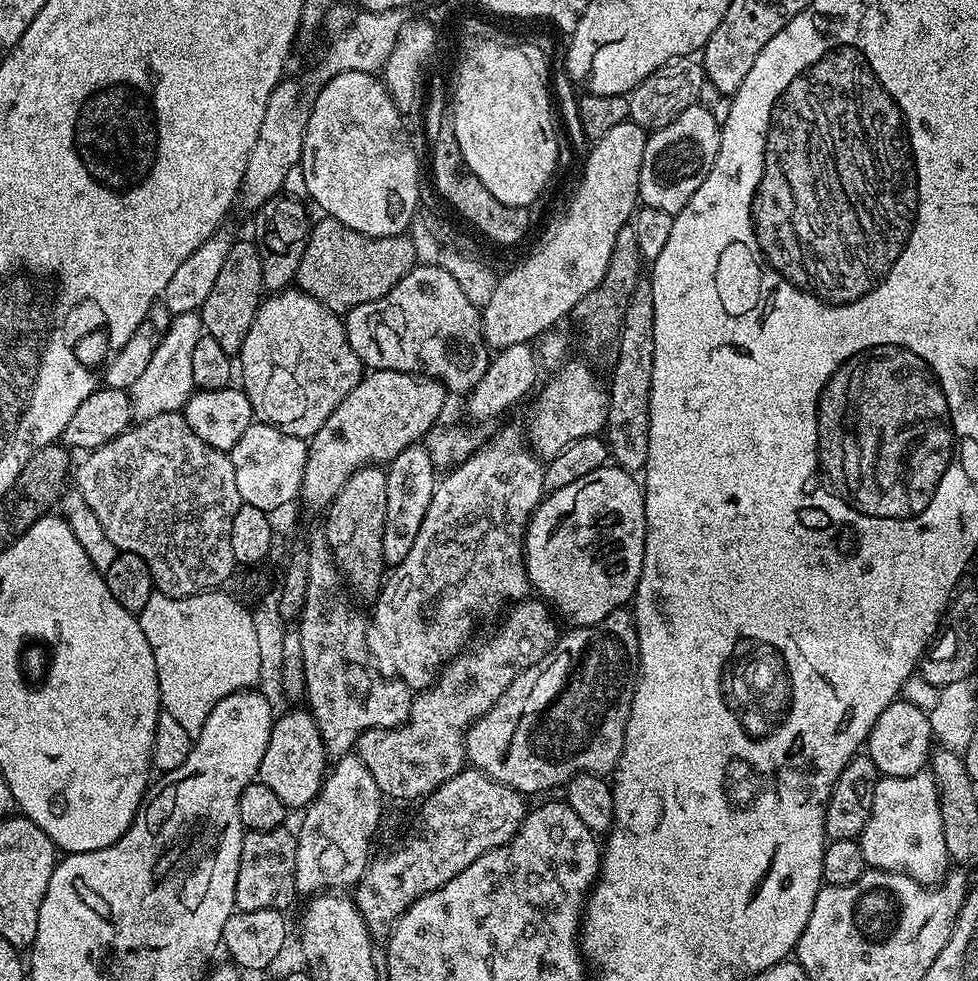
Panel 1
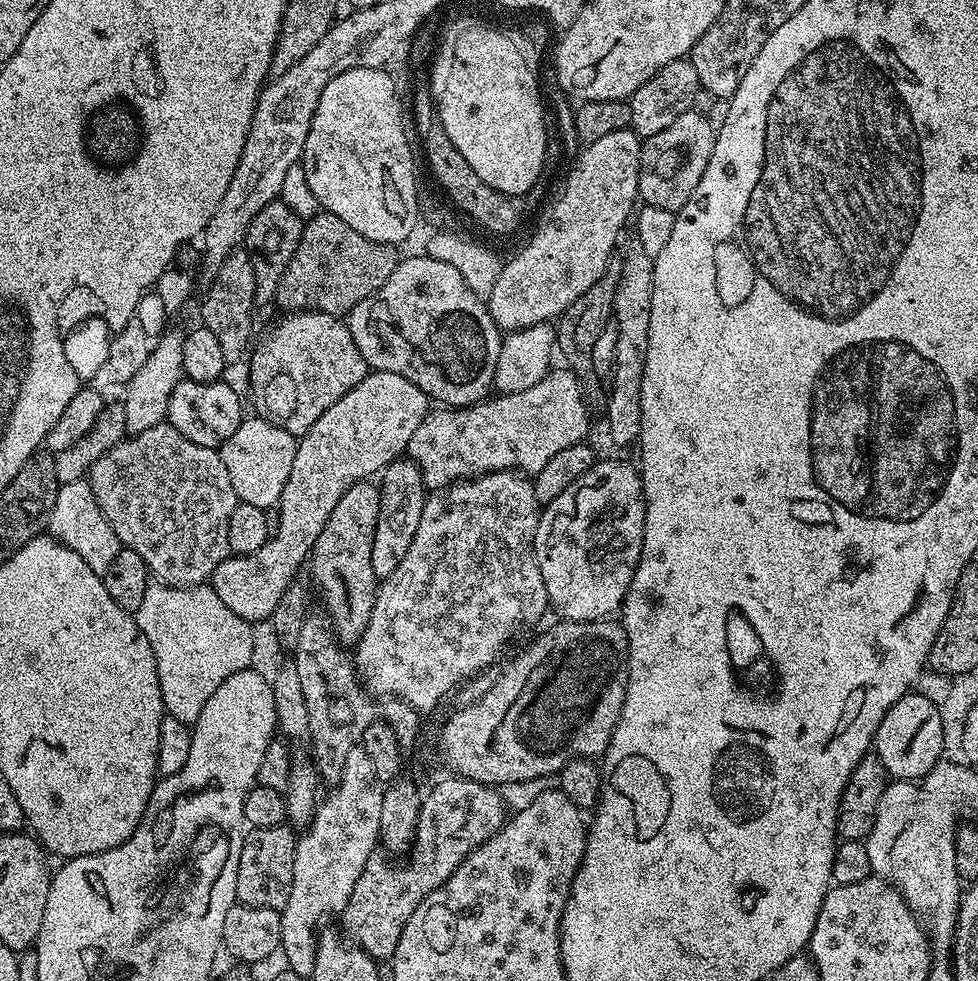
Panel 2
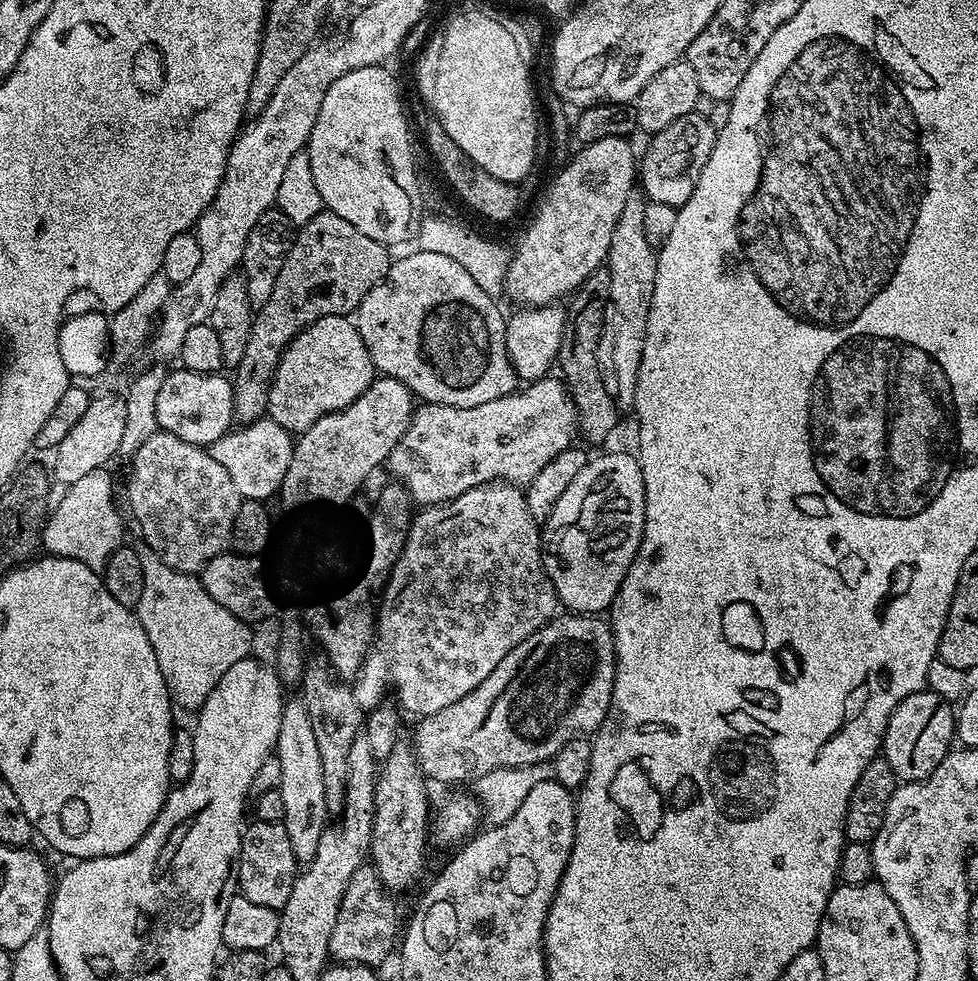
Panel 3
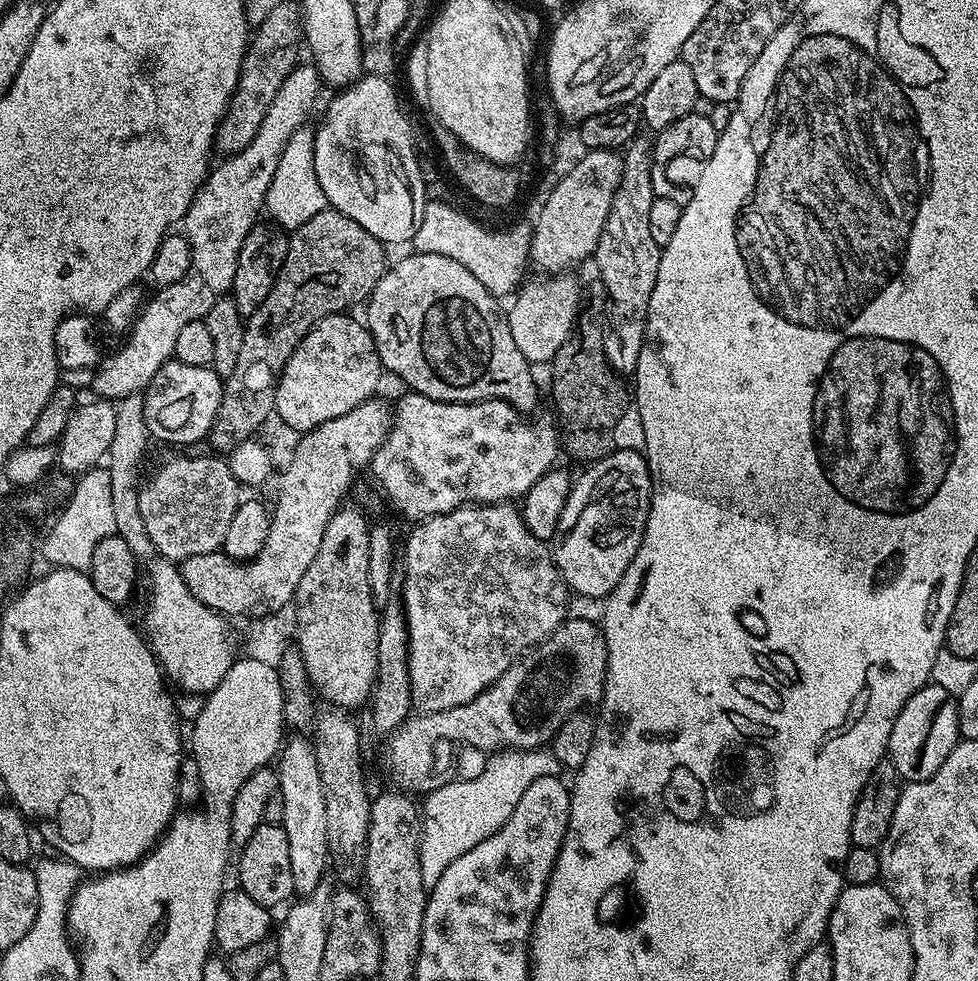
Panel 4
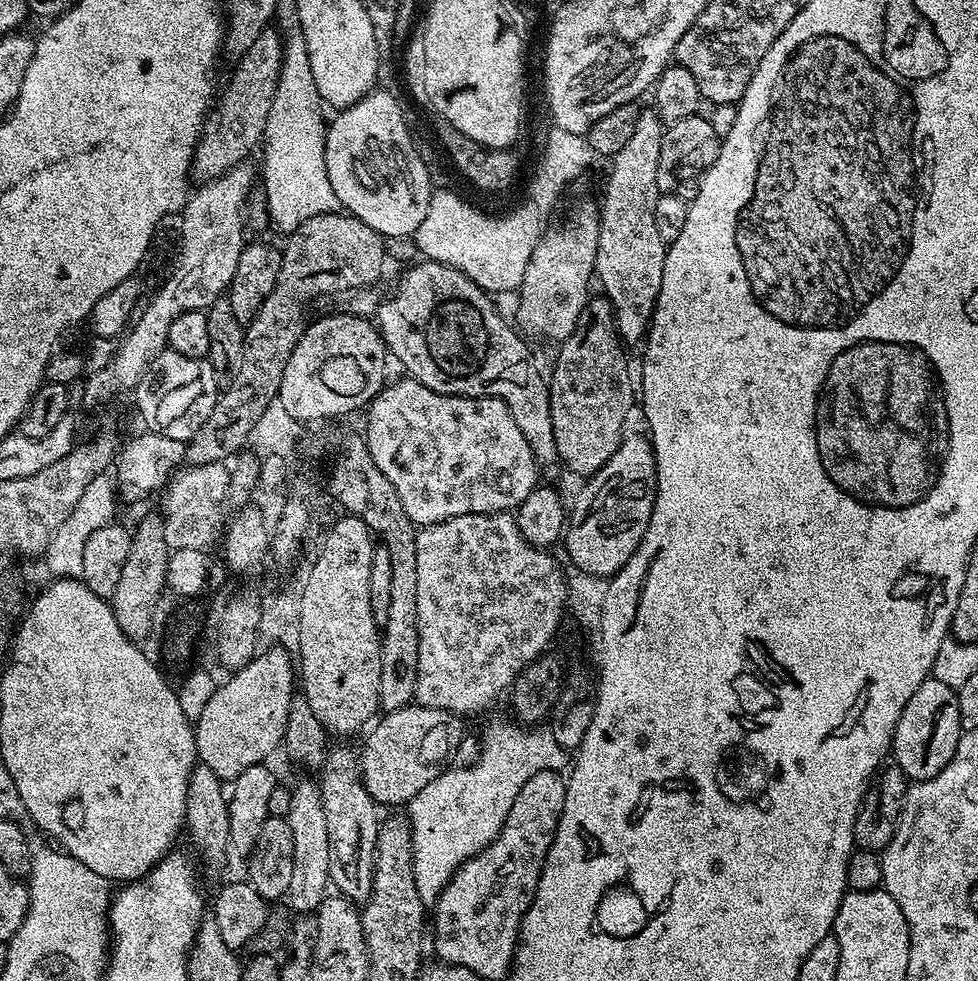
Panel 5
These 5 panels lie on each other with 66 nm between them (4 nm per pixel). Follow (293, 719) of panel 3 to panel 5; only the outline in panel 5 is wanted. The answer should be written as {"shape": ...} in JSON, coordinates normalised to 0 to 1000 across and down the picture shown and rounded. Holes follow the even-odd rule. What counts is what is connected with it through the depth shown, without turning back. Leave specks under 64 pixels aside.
{"shape":[[[322,794],[311,795],[300,805],[294,824],[292,820],[292,835],[297,838],[297,847],[301,849],[301,883],[297,890],[292,922],[300,931],[319,932],[331,918],[337,905],[337,854],[333,850],[333,830],[329,830],[327,800]]]}

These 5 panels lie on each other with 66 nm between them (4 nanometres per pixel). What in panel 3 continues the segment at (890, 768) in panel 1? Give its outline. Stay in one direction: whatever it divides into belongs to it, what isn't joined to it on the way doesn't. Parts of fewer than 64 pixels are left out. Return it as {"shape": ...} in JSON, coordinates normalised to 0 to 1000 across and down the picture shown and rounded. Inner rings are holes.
{"shape":[[[946,703],[930,707],[910,728],[904,745],[902,773],[910,777],[917,796],[940,797],[955,789],[969,772],[978,748],[975,722],[966,710]],[[973,758],[973,759],[972,759]]]}

